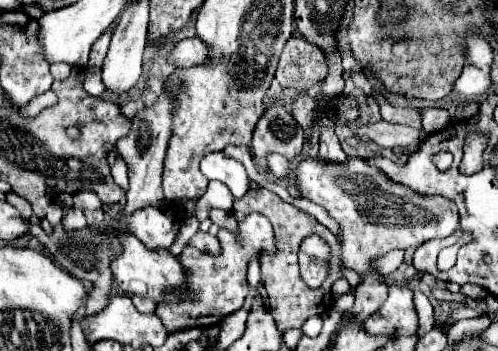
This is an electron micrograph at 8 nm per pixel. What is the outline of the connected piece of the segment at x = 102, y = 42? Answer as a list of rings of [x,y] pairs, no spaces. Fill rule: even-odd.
[[[110,33],[100,35],[100,37],[96,39],[96,43],[92,45],[92,49],[90,49],[90,61],[88,61],[88,65],[102,67],[102,61],[104,61],[104,57],[106,57],[108,45],[110,45]]]

